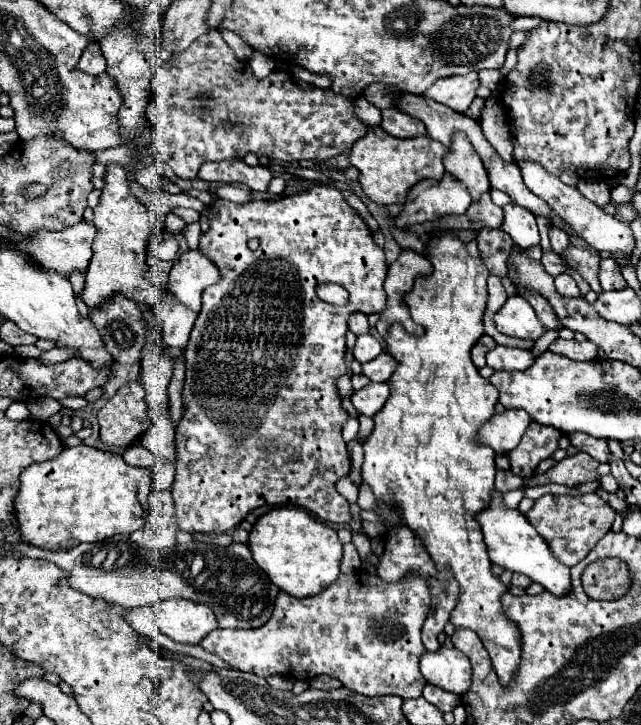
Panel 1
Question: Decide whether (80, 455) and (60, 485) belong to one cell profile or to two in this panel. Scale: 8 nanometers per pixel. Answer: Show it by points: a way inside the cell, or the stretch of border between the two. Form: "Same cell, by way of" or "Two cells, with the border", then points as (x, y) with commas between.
Same cell, by way of (79, 476)

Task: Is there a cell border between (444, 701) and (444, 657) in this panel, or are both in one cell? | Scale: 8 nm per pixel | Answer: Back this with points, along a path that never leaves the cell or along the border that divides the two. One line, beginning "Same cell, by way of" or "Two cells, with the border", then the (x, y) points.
Two cells, with the border (428, 683), (433, 684), (433, 686), (442, 688), (444, 691), (462, 697)

